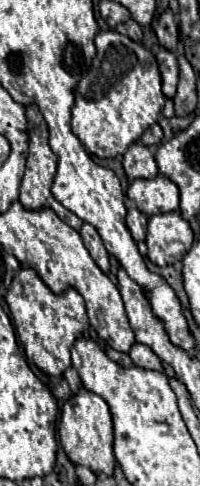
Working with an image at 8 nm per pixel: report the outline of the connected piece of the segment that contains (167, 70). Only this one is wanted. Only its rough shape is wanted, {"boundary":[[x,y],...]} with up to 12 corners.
{"boundary":[[168,50],[156,60],[162,74],[162,94],[174,98],[178,84],[178,62]]}

